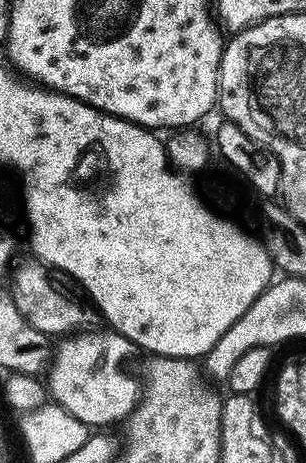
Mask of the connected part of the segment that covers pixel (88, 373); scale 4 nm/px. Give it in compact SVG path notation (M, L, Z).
M113 329L106 331L86 331L79 330L71 333L61 340L58 348L53 348L52 358L48 364L48 374L45 376L44 383L48 388L48 395L59 407L63 407L76 421L85 423L90 429L106 429L109 423L121 424L134 412L134 406L140 398L139 380L134 380L128 372L122 371L122 366L126 363L126 358L136 351L136 348L129 339L118 334Z

